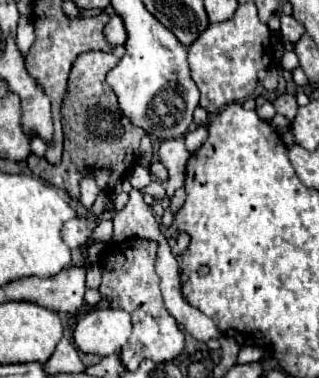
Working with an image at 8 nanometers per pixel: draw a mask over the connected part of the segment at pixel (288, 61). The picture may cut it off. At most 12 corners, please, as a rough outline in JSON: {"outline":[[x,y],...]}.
{"outline":[[286,50],[279,66],[288,71],[299,67],[294,50]]}

